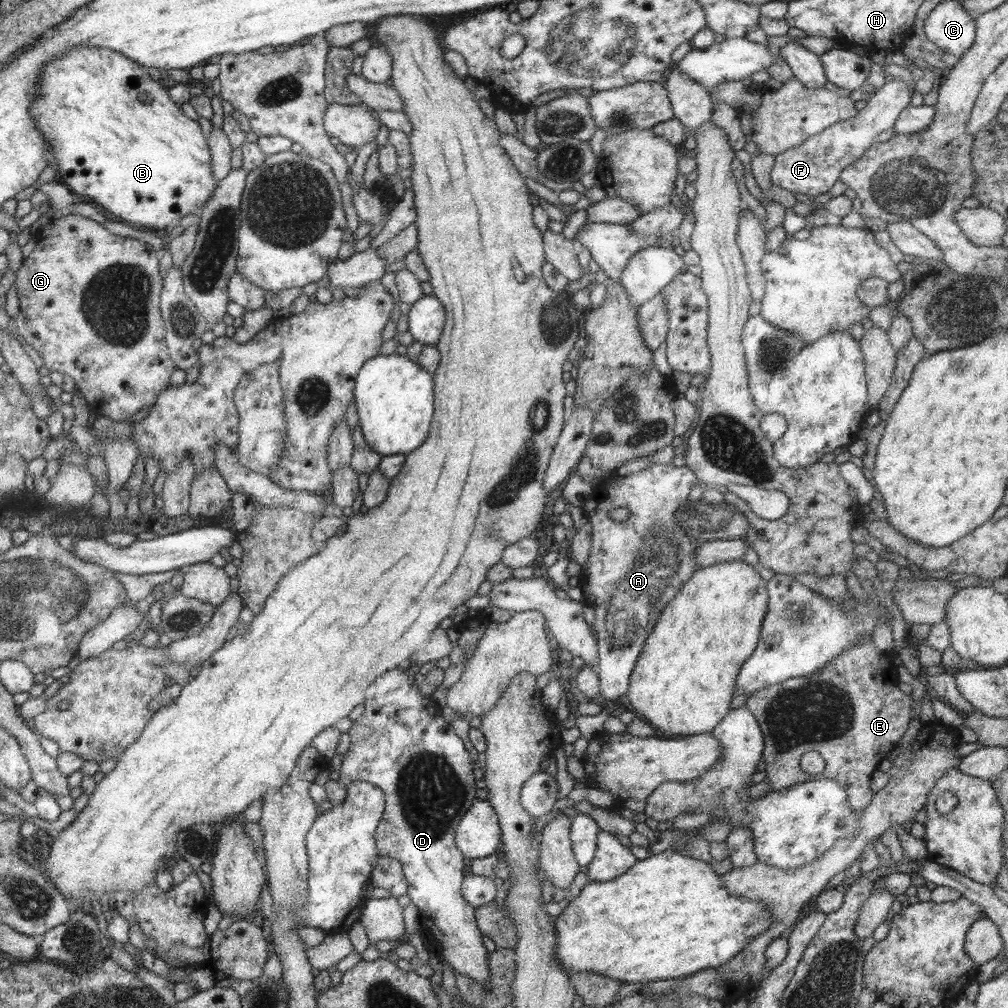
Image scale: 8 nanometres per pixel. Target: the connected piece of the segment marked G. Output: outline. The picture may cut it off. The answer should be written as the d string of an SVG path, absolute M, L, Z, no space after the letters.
M69 214L68 216L61 216L48 223L44 229L38 231L34 238L36 239L36 248L26 258L24 258L22 265L17 271L18 295L20 305L20 312L14 319L14 327L16 332L24 338L27 344L34 347L44 361L44 368L49 371L56 371L74 380L76 389L78 389L85 399L98 408L102 414L115 421L122 421L123 418L128 418L132 414L136 414L142 408L155 404L160 393L165 392L170 387L170 377L177 370L176 365L172 362L169 356L168 348L164 340L164 320L160 316L160 308L158 308L158 296L162 290L162 276L158 272L158 252L148 246L146 242L140 242L136 238L117 236L110 233L102 223L94 222L84 216L77 214Z

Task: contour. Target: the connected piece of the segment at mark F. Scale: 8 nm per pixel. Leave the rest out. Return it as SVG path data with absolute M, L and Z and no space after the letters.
M894 77L888 78L882 88L870 95L868 104L859 111L859 115L836 123L824 129L822 133L808 138L802 145L775 157L771 170L771 181L774 186L778 185L794 195L798 192L809 197L826 195L826 192L841 180L843 170L853 166L874 145L874 136L895 128L900 114L911 104L913 93L909 84Z

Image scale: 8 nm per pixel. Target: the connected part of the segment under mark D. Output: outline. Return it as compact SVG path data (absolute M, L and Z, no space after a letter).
M394 669L379 676L366 690L364 706L365 711L361 714L360 718L354 721L352 727L347 732L351 743L348 752L344 754L342 758L342 765L340 766L339 772L340 778L338 778L336 782L328 780L328 782L324 784L324 788L326 788L326 793L328 795L328 801L330 801L332 806L342 804L346 795L346 787L348 787L348 784L354 783L354 781L370 782L386 792L386 810L383 813L383 820L378 824L374 839L376 839L380 856L398 860L403 867L404 876L410 883L407 895L412 899L414 906L419 908L418 912L420 913L420 923L422 925L420 930L422 930L423 941L429 943L429 950L432 952L437 950L438 946L441 946L442 950L439 956L443 958L442 962L448 962L455 973L466 974L468 978L472 978L474 982L478 982L485 990L486 988L489 989L489 979L492 978L493 975L490 969L490 963L488 962L490 954L482 941L481 932L476 923L476 908L463 897L463 894L460 894L460 886L463 886L463 880L465 879L464 872L462 872L462 870L464 870L464 862L462 862L462 860L464 860L464 855L462 851L456 848L456 844L454 844L454 828L459 827L459 823L467 815L467 811L471 809L476 802L476 786L474 786L474 772L472 772L472 756L470 756L470 752L466 752L466 748L464 748L460 736L456 736L454 727L450 726L450 724L442 718L442 710L430 700L430 696L426 698L426 696L420 692L420 688L418 688L414 676L408 673L406 669Z

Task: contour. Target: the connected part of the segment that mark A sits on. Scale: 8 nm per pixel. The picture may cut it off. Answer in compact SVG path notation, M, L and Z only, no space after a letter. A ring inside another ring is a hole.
M651 464L638 474L604 477L581 506L593 526L593 543L587 566L579 575L578 587L584 594L585 604L596 611L594 626L599 635L596 668L601 698L616 700L627 694L643 646L664 608L699 569L695 554L700 541L688 535L676 519L676 512L690 501L688 494L692 486L699 485L696 477L686 465ZM603 500L614 508L620 508L622 502L629 517L616 522L610 516L612 508L599 504Z

